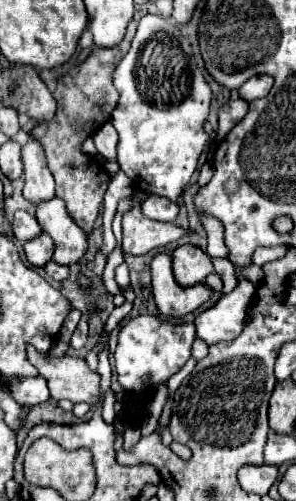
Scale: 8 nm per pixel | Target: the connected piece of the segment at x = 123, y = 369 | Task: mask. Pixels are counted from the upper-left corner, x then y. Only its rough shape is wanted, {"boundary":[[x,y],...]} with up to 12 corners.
{"boundary":[[129,319],[115,349],[129,397],[175,375],[191,357],[193,323]]}

